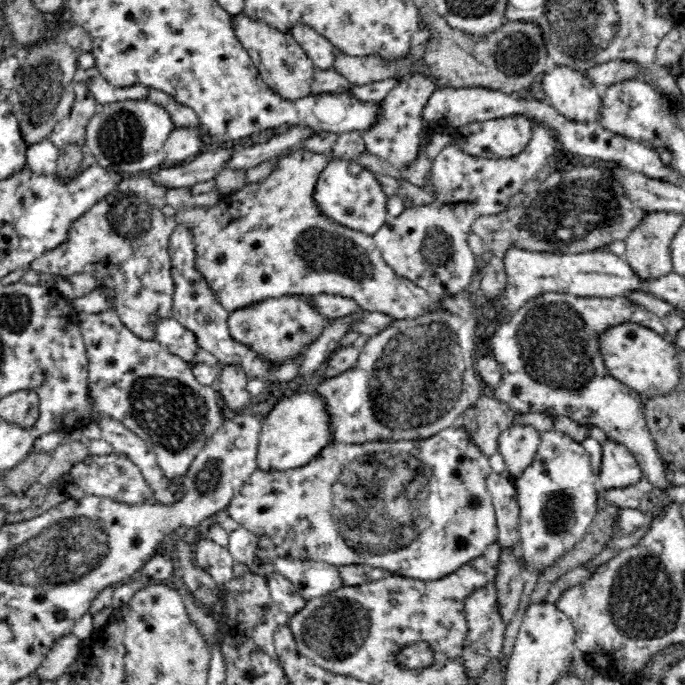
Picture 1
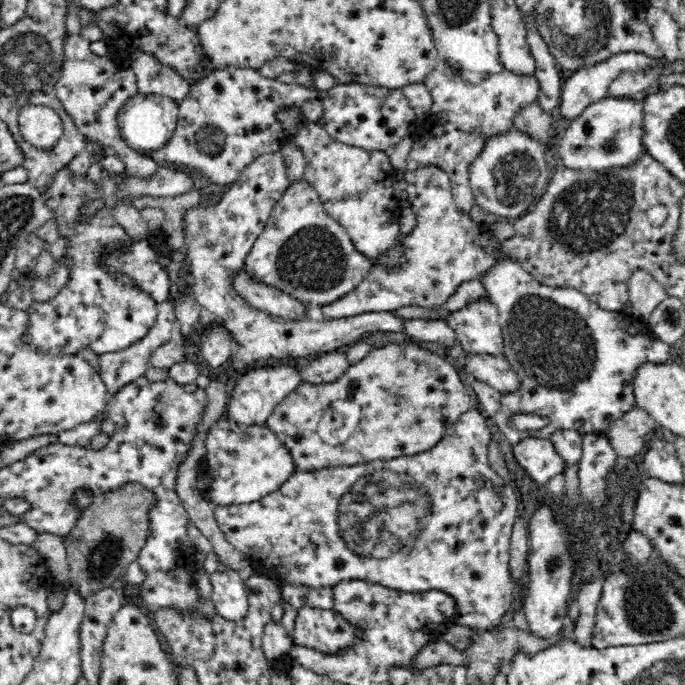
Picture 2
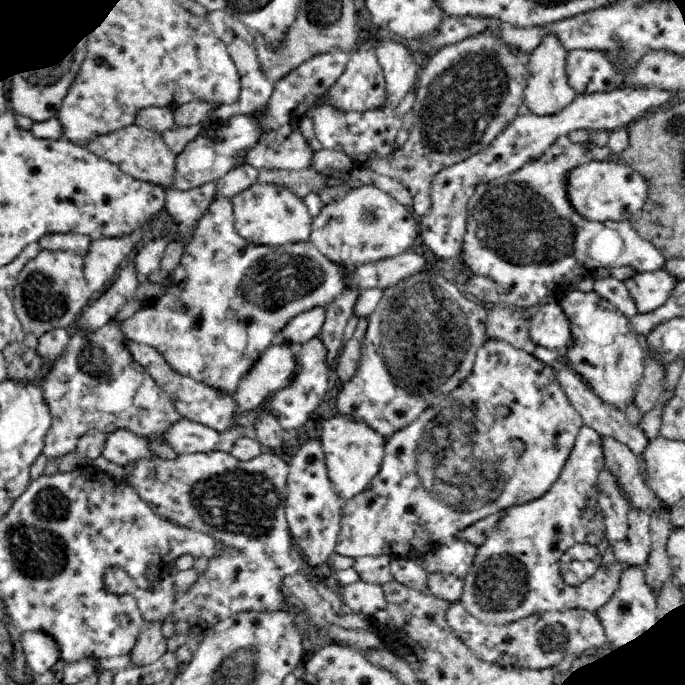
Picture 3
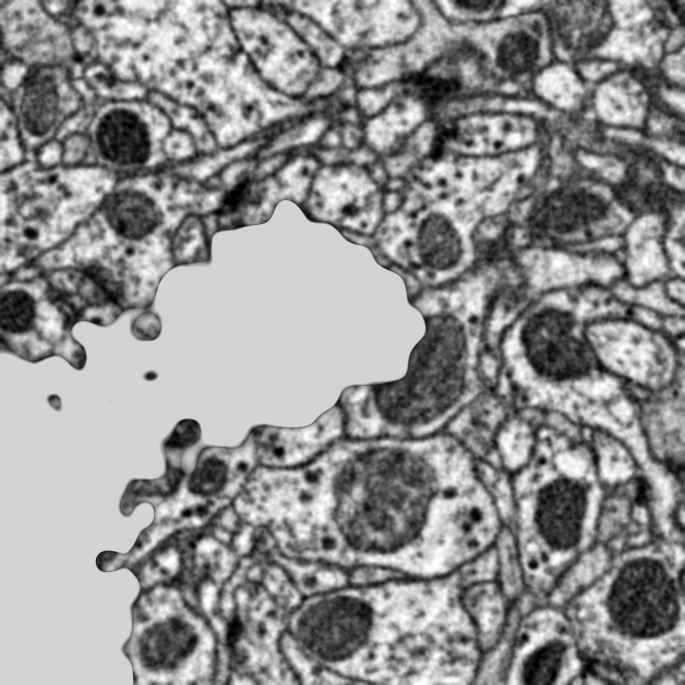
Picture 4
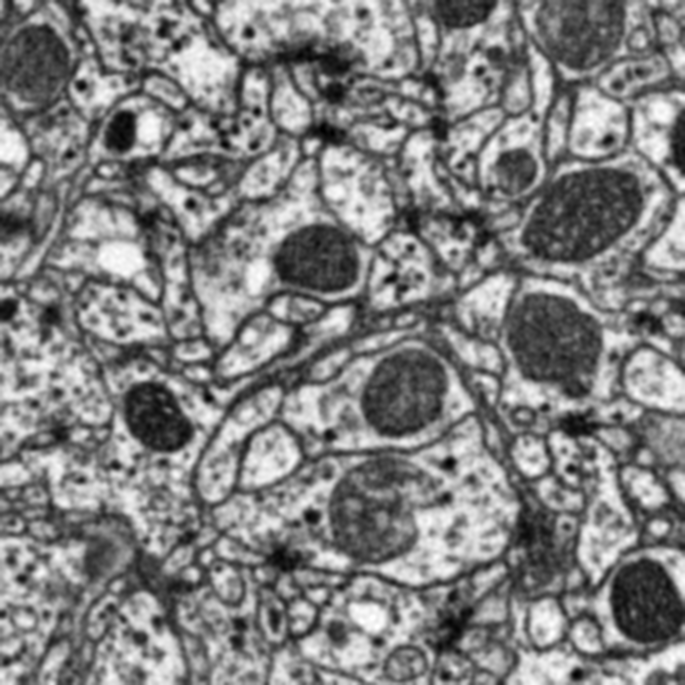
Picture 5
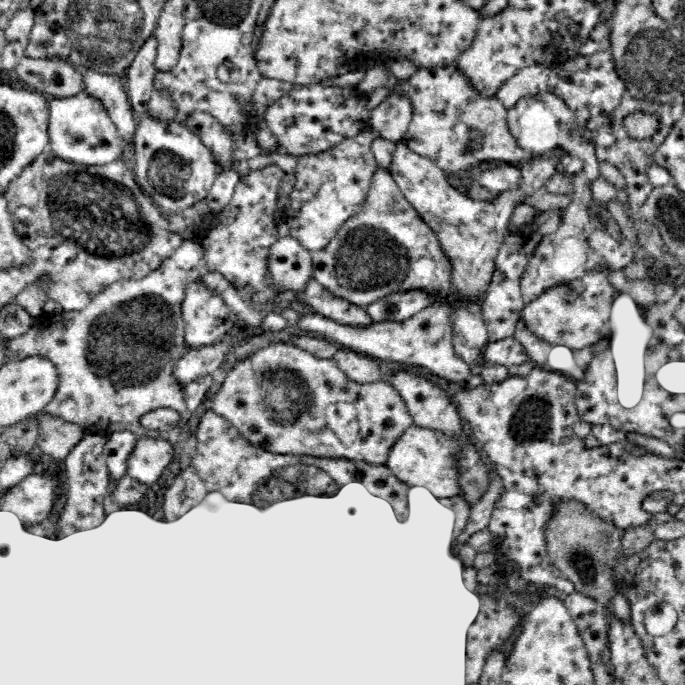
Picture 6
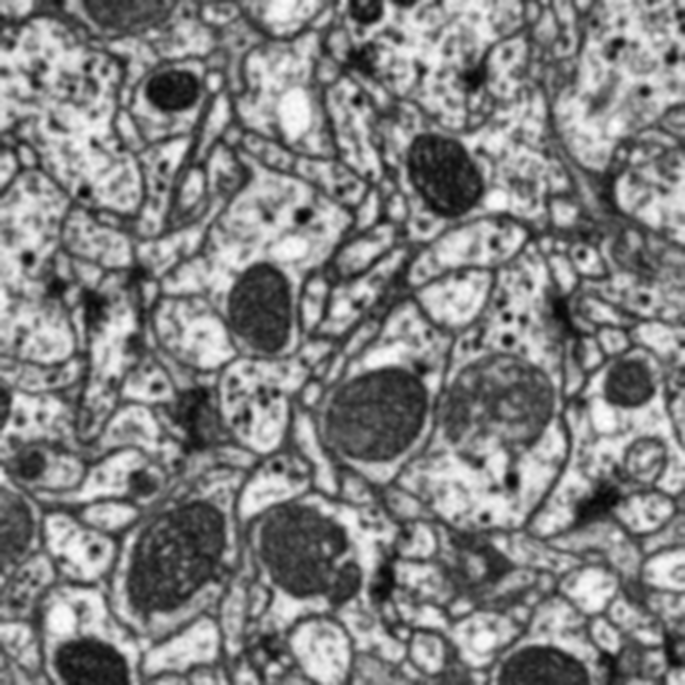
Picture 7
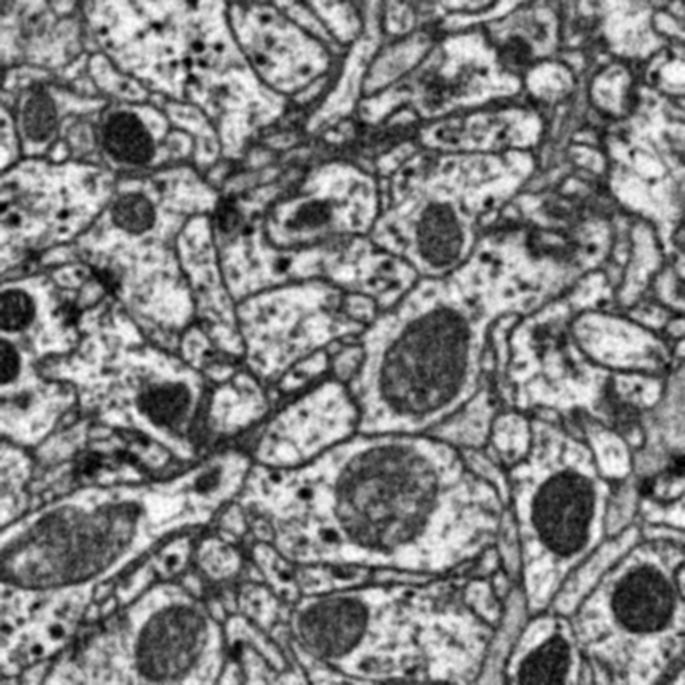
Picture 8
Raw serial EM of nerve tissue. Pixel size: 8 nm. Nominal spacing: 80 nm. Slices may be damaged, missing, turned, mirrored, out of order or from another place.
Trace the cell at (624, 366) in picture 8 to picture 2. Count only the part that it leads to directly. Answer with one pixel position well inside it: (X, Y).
(672, 396)

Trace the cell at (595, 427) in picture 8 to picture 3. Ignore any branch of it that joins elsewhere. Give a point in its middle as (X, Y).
(651, 291)

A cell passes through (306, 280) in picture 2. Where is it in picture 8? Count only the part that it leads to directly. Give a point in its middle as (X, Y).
(249, 263)

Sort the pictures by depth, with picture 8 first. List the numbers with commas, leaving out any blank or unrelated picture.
8, 4, 1, 3, 7, 5, 6, 2

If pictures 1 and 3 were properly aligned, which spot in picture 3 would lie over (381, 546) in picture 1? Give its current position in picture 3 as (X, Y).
(489, 489)

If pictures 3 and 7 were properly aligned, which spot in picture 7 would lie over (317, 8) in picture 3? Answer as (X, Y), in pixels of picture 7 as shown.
(27, 461)

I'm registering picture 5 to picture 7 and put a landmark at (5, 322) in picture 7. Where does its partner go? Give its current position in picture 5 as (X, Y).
(377, 7)

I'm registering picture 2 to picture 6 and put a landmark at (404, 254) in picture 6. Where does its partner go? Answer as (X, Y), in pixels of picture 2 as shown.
(280, 254)

